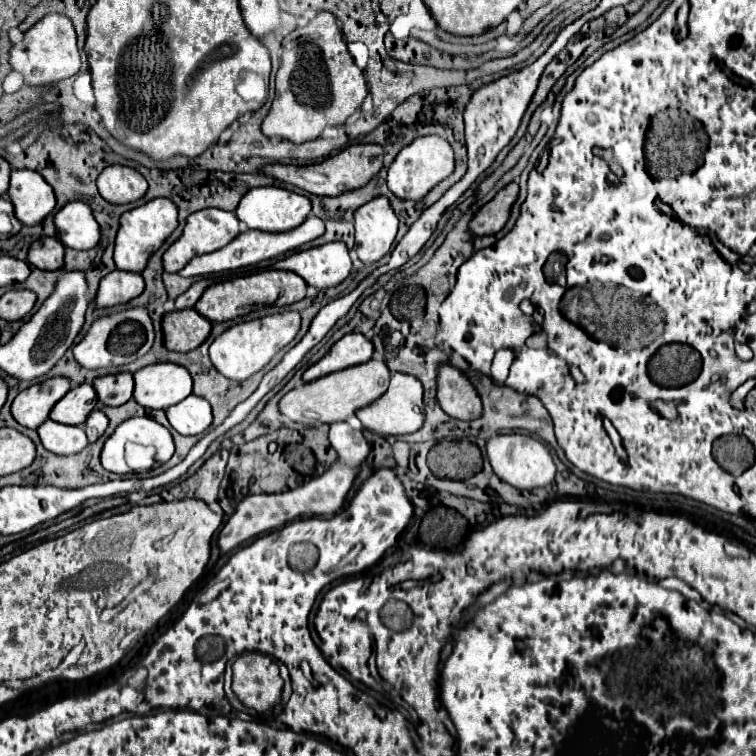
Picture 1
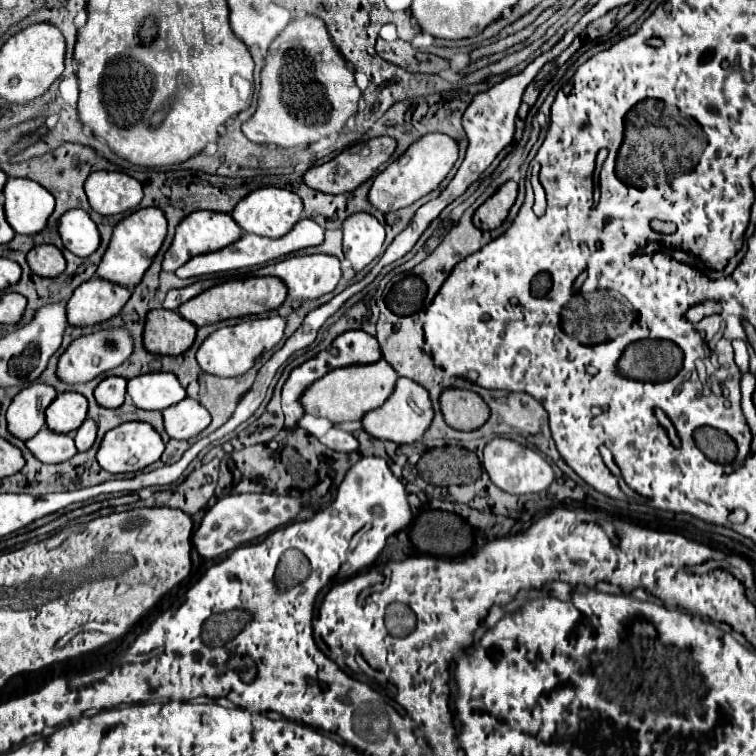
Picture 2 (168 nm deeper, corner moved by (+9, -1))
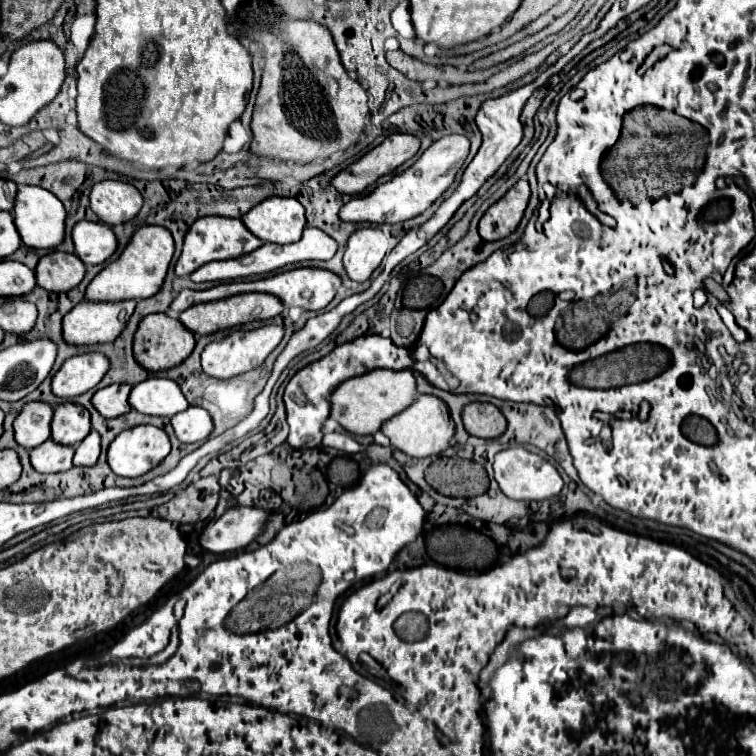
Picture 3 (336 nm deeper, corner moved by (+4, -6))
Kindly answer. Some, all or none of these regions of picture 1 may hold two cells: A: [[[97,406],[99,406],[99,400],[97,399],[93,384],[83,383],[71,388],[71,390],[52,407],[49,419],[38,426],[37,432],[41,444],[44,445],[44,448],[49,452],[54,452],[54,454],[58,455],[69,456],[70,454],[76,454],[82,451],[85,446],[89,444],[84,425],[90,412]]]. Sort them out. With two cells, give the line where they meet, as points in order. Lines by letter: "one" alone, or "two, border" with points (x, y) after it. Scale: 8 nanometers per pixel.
A: two, border (49, 419), (51, 418), (69, 425), (81, 424), (83, 426)

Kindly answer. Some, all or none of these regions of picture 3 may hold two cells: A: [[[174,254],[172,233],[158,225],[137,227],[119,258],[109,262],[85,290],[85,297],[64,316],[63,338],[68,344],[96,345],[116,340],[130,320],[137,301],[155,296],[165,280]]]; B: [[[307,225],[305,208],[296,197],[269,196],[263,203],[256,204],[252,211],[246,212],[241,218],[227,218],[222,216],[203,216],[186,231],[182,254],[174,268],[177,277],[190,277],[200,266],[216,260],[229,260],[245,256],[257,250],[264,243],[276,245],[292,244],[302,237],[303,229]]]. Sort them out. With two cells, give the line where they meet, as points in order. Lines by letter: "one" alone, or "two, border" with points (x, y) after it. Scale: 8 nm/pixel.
A: two, border (84, 299), (113, 301), (132, 298), (136, 301)
B: two, border (241, 218), (241, 222), (265, 242)

